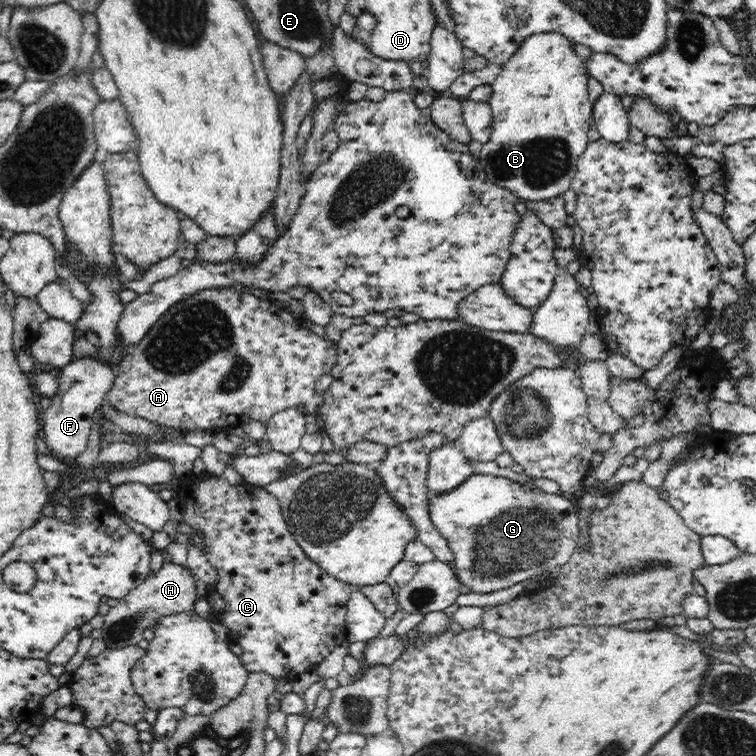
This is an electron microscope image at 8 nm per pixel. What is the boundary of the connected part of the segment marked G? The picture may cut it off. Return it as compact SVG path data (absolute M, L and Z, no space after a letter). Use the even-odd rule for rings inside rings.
M473 473L456 488L450 488L450 492L431 492L428 512L434 529L452 549L450 567L454 569L460 584L468 587L469 592L488 594L524 582L526 578L537 574L554 573L570 560L579 535L578 516L574 516L574 508L558 512L554 504L558 504L558 496L545 496L532 482L512 480L495 474Z

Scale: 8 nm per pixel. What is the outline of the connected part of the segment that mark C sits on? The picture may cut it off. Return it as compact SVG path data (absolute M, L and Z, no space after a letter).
M207 473L179 477L175 489L182 505L182 522L189 524L196 535L202 537L203 555L218 574L218 579L208 585L205 595L211 606L212 619L229 628L232 640L240 644L242 664L250 672L268 673L275 679L284 678L289 682L296 680L302 672L315 670L344 641L344 618L355 586L326 574L306 556L289 531L279 500L270 492L266 492L266 502L256 502L250 488L232 486L226 478Z

